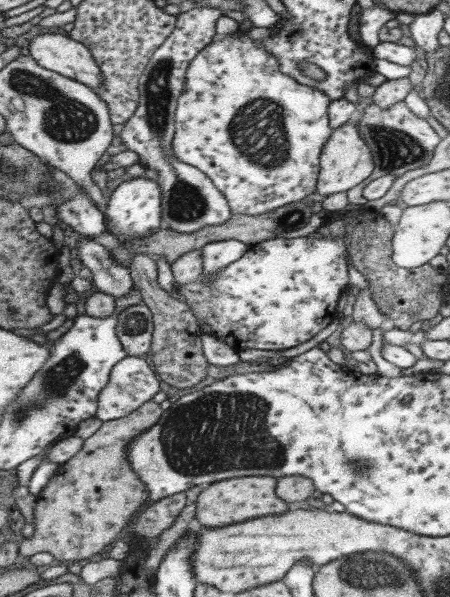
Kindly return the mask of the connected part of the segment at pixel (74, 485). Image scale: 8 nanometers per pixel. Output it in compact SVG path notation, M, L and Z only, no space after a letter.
M148 401L125 417L103 422L73 457L58 465L36 496L34 531L29 539L18 544L19 559L46 551L53 559L76 563L96 555L114 539L149 494L126 461L127 446L144 430L152 428L161 414L158 403Z

